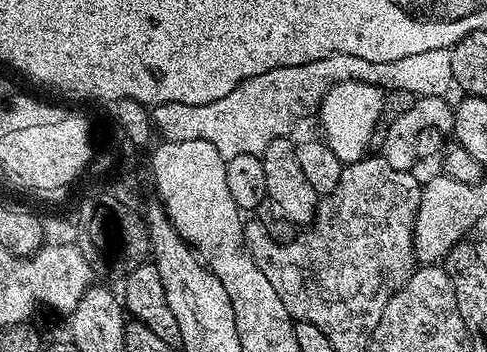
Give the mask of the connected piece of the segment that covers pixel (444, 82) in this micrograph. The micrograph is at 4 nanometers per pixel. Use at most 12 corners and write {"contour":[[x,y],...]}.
{"contour":[[446,49],[389,63],[330,53],[265,71],[225,99],[154,106],[171,141],[262,155],[290,113],[364,81],[443,99]]}

